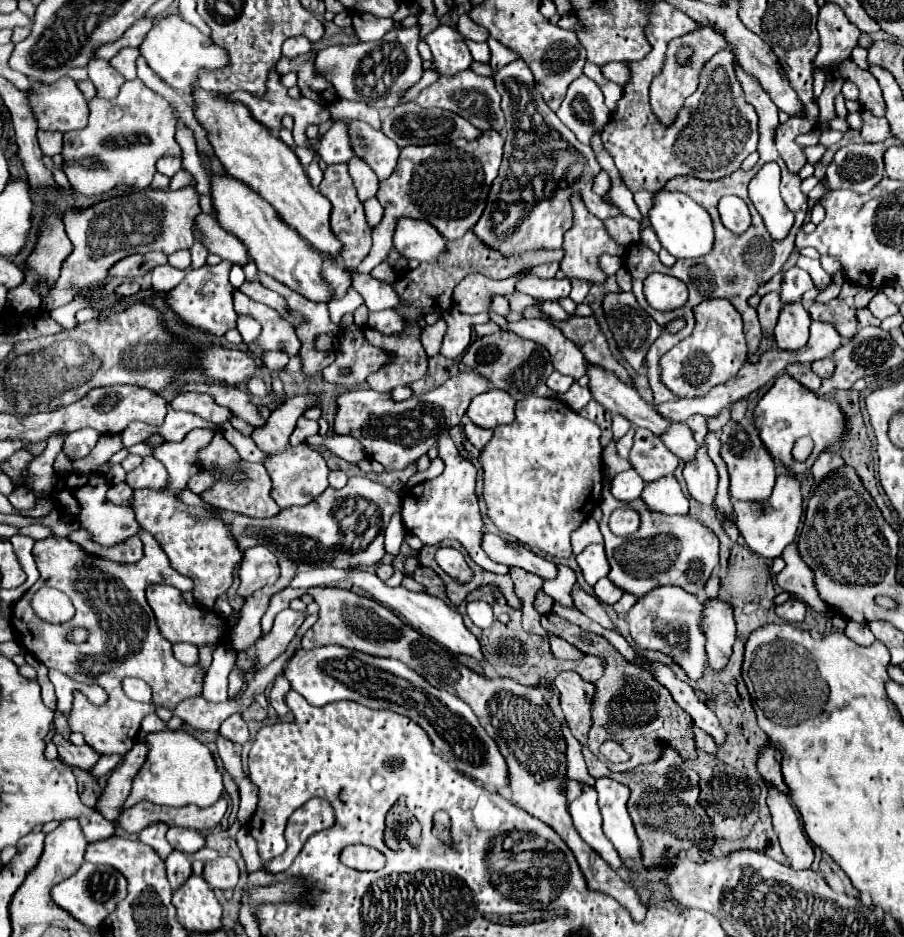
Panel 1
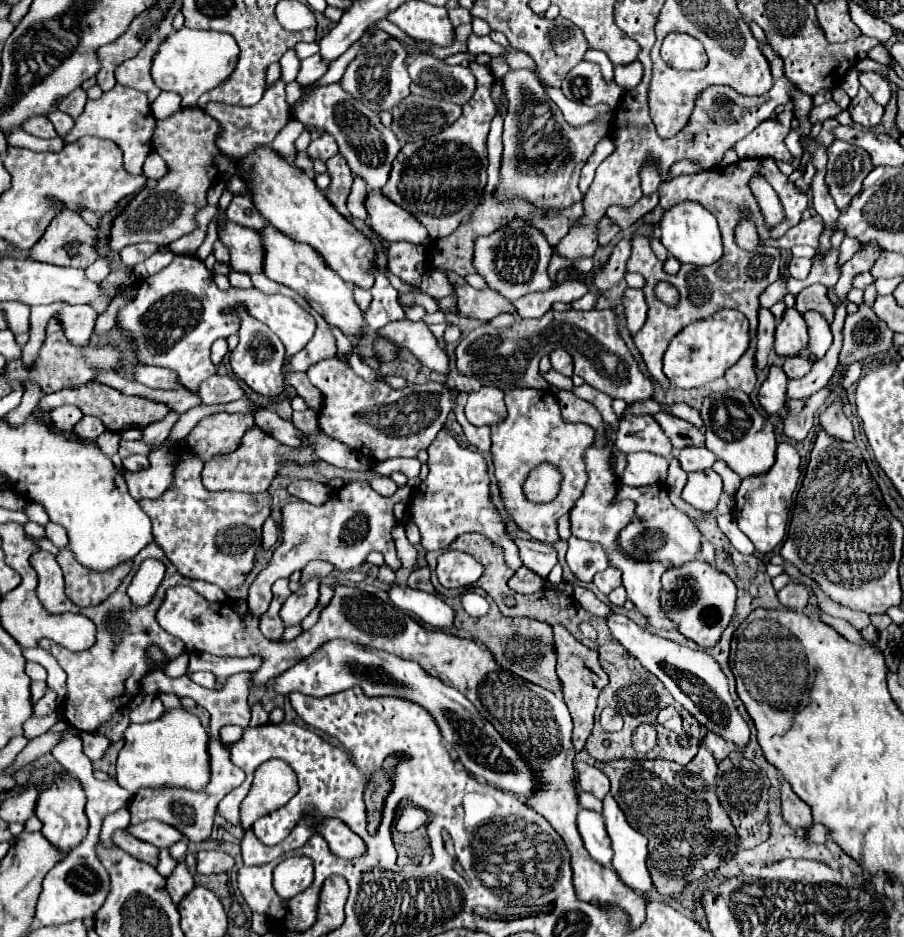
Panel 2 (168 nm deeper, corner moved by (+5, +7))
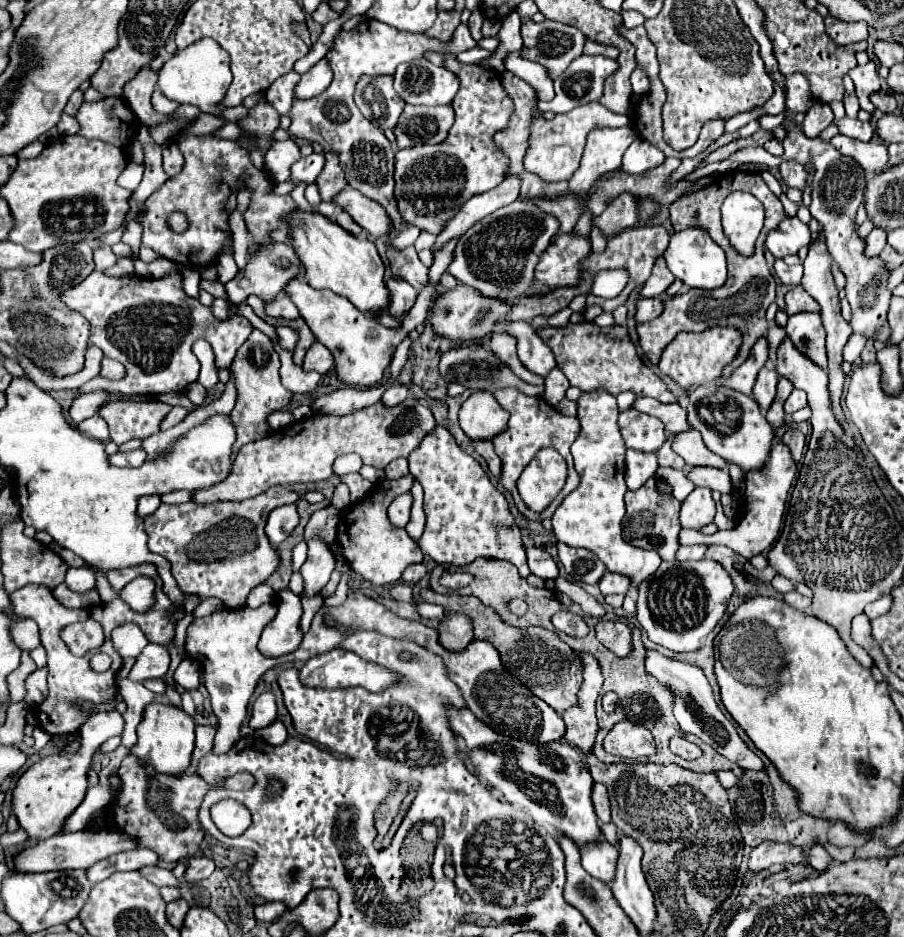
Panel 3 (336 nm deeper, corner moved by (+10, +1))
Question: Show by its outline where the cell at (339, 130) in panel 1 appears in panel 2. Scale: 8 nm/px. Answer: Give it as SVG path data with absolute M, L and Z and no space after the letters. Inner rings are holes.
M321 133L307 147L307 155L311 155L311 159L323 159L323 161L327 161L329 157L333 157L337 153L339 153L339 149L335 145L335 139L329 133Z

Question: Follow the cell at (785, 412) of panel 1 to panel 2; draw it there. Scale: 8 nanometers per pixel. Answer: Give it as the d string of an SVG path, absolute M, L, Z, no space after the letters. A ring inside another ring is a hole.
M769 367L769 375L759 389L759 405L773 417L781 417L787 409L787 375L781 367Z

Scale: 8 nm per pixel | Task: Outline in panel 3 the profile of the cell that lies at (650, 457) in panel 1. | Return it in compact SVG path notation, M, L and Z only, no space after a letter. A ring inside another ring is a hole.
M622 411L618 419L626 447L638 451L658 451L666 441L664 423L640 411Z

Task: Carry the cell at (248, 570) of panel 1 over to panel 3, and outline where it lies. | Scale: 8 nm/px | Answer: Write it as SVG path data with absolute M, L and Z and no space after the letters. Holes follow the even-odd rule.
M290 503L290 505L282 505L282 507L276 507L270 517L268 517L268 523L266 523L266 535L270 539L270 543L282 543L298 525L300 517L298 517L298 511L296 511L296 503Z

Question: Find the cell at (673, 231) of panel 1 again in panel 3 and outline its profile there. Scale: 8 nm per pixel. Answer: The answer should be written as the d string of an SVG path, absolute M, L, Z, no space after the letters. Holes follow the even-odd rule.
M686 229L682 233L674 233L668 249L664 251L664 259L670 271L692 289L712 291L726 283L726 255L702 229Z

